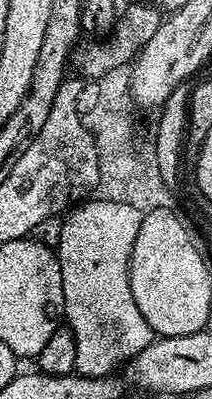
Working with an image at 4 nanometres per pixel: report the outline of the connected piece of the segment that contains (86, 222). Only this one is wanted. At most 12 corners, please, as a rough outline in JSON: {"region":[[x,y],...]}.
{"region":[[86,199],[56,252],[76,370],[108,377],[155,341],[130,256],[143,210]]}

